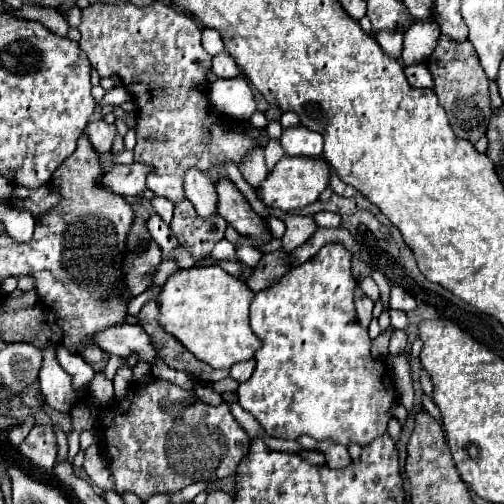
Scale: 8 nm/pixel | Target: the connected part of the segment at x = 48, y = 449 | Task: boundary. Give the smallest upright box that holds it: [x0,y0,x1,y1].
[18,426,58,470]

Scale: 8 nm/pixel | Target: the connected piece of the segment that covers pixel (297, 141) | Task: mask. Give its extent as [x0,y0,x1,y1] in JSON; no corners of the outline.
[280,126,324,158]

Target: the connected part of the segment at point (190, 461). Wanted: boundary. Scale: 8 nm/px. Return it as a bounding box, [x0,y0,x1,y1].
[98,378,244,500]

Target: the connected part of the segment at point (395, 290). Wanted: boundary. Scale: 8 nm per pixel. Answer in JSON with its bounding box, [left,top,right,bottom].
[390,286,417,312]

